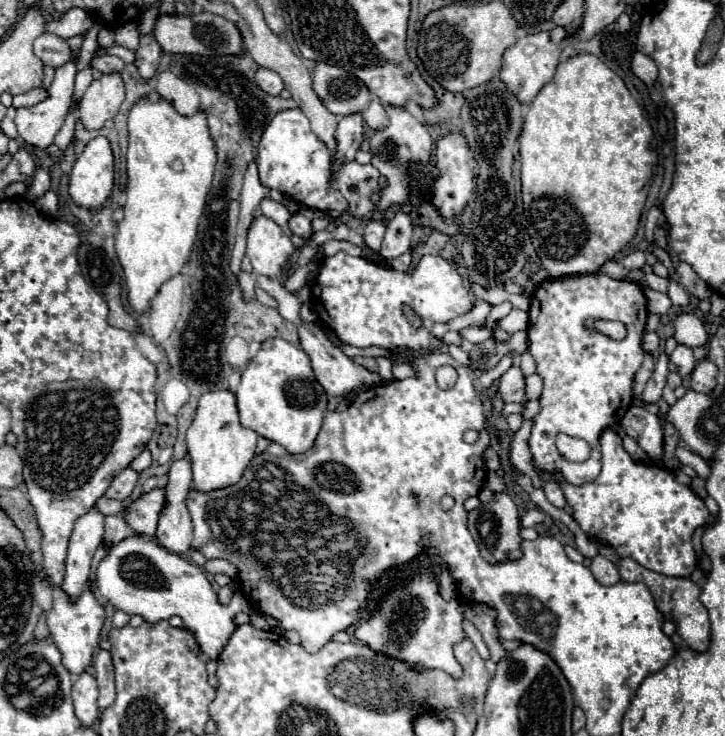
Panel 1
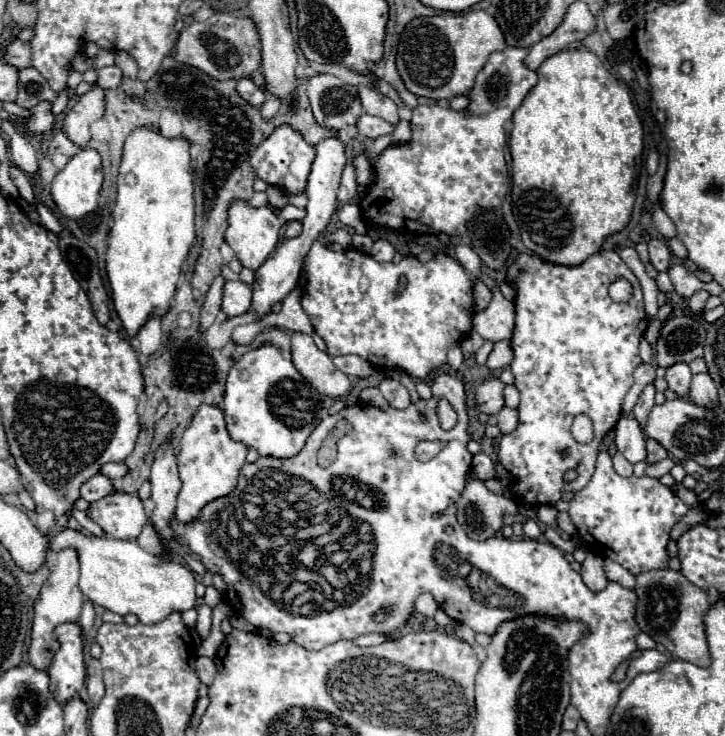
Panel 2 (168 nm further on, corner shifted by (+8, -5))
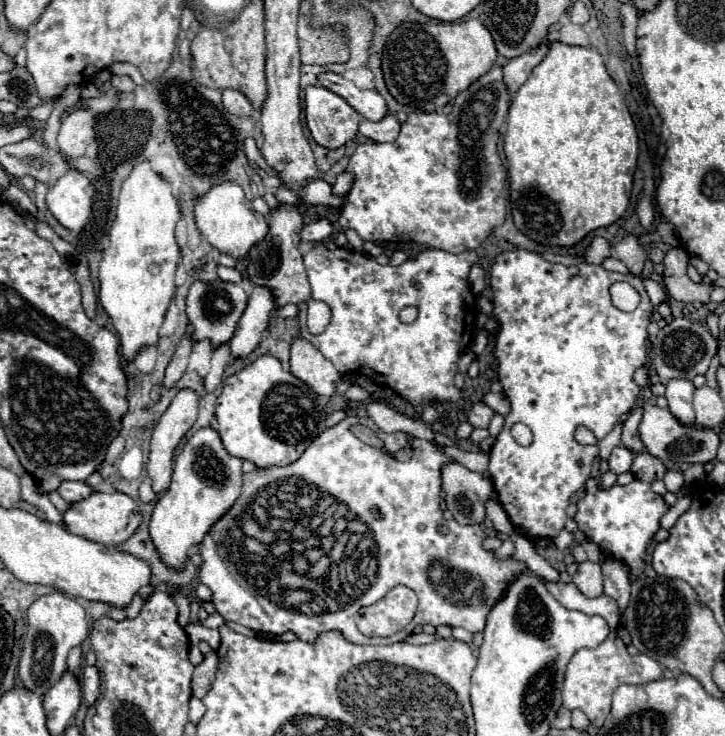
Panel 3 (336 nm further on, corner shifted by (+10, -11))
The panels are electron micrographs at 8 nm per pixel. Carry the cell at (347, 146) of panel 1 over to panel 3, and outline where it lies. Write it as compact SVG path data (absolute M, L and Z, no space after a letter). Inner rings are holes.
M253 288L253 294L247 302L247 308L235 328L233 338L229 340L233 358L247 358L257 344L269 324L269 316L275 310L275 302L269 288Z

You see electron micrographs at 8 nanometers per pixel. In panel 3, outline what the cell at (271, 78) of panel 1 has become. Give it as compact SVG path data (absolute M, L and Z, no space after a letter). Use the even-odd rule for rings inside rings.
M223 90L223 106L235 116L249 116L253 112L251 102L237 90Z

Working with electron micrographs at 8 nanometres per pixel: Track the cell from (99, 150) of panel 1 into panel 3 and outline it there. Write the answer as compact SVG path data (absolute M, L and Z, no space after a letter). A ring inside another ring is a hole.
M79 170L65 172L47 192L49 212L67 230L81 232L89 222L91 206L93 206L93 184Z

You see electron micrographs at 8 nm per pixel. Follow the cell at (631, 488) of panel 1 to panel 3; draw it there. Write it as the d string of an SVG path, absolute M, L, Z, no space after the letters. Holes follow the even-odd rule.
M589 478L585 484L585 496L577 502L575 522L579 530L587 534L605 556L621 560L631 566L631 572L639 578L643 576L643 558L649 540L659 530L659 518L667 512L665 500L651 490L651 484L633 480L627 486L611 486L609 490L597 488L599 480Z

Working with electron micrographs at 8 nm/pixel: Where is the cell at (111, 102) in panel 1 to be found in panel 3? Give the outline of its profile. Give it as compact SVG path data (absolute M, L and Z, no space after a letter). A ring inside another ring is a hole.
M75 108L67 112L61 120L61 130L57 136L61 152L65 152L69 158L79 158L85 154L87 146L95 140L95 128L93 128L93 114L83 108Z

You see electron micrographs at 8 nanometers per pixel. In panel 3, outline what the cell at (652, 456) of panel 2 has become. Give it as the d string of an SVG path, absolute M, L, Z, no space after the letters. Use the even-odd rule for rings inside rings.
M641 452L633 458L633 466L631 466L631 474L637 478L637 480L645 480L645 482L655 482L655 480L661 480L665 476L667 468L651 454L647 452Z

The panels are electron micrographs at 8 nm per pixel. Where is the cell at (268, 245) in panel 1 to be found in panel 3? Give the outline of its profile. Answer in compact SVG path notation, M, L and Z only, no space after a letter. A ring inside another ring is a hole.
M233 180L215 184L205 194L197 196L195 206L193 206L193 216L195 216L195 224L197 224L197 230L201 232L201 236L205 236L207 242L211 246L215 246L219 252L229 254L233 258L245 258L249 248L255 242L263 240L269 230L265 216L251 210L249 202L245 200L243 188Z

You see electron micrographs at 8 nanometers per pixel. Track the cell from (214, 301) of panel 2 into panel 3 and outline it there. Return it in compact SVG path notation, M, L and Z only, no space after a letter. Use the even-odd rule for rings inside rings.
M185 334L185 338L181 340L181 344L177 346L167 370L165 370L165 378L163 378L163 388L173 388L175 382L183 376L185 368L187 368L187 358L191 354L191 348L193 348L193 342L189 340L189 336Z

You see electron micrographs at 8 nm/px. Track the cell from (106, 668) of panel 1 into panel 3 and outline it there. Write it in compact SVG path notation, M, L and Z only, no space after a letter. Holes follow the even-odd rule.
M95 666L83 668L83 700L91 706L99 696L99 672Z

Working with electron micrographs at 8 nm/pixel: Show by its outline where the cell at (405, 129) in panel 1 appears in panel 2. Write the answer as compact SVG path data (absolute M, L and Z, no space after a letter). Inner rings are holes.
M361 86L359 96L361 96L363 108L365 108L367 114L379 116L379 118L383 118L383 120L387 120L391 124L399 124L397 106L393 104L393 100L383 96L379 90L373 90L371 86Z

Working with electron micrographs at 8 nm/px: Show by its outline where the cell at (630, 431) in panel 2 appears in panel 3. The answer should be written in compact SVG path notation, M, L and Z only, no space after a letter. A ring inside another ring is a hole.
M617 446L609 458L609 470L615 474L623 474L631 470L631 462L633 462L633 452L627 450L625 446Z

